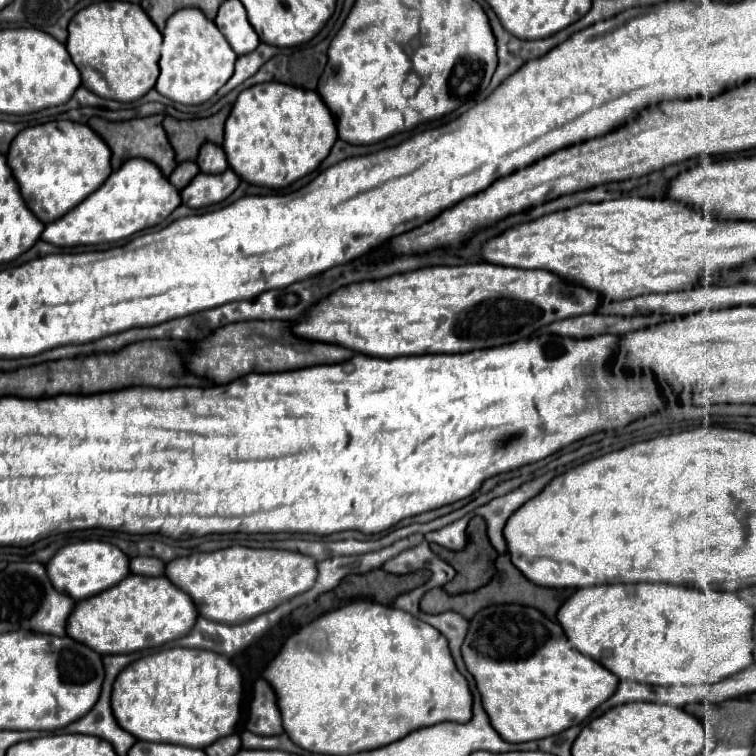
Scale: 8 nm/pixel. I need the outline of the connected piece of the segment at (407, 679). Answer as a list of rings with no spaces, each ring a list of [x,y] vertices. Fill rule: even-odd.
[[[373,601],[349,603],[335,609],[287,639],[263,677],[273,685],[285,731],[299,747],[313,753],[349,755],[389,745],[409,731],[443,721],[467,723],[473,717],[473,695],[457,671],[447,639],[407,611]]]

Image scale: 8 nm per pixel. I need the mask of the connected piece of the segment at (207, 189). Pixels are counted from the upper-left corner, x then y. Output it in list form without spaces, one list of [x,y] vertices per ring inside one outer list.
[[[227,169],[221,175],[199,173],[197,177],[191,179],[191,183],[185,189],[181,189],[181,199],[183,205],[191,209],[209,207],[225,201],[237,189],[237,185],[239,185],[239,177],[231,169]]]

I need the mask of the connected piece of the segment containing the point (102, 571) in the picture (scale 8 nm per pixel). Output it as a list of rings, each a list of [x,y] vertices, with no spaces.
[[[81,541],[81,543],[69,543],[61,547],[53,559],[45,565],[47,575],[53,583],[53,587],[77,601],[95,597],[117,583],[121,583],[129,573],[129,557],[115,547],[113,543],[107,541]]]

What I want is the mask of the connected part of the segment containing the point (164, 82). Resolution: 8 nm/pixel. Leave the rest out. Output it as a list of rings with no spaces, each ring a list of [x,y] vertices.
[[[181,9],[169,19],[163,31],[163,47],[159,59],[161,73],[155,89],[181,105],[205,103],[233,75],[235,59],[235,51],[213,21],[209,21],[199,9]]]

